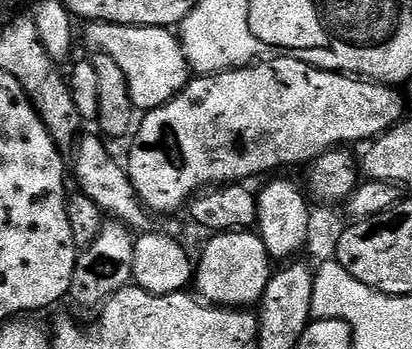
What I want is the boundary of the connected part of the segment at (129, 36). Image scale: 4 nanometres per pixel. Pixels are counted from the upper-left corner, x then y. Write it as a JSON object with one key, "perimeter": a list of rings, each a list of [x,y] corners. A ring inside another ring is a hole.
{"perimeter":[[[90,22],[84,28],[85,42],[90,46],[90,51],[111,56],[111,60],[115,60],[115,64],[123,68],[131,100],[138,111],[148,112],[167,104],[189,83],[189,61],[181,50],[178,35],[166,27],[120,26],[114,22]]]}

